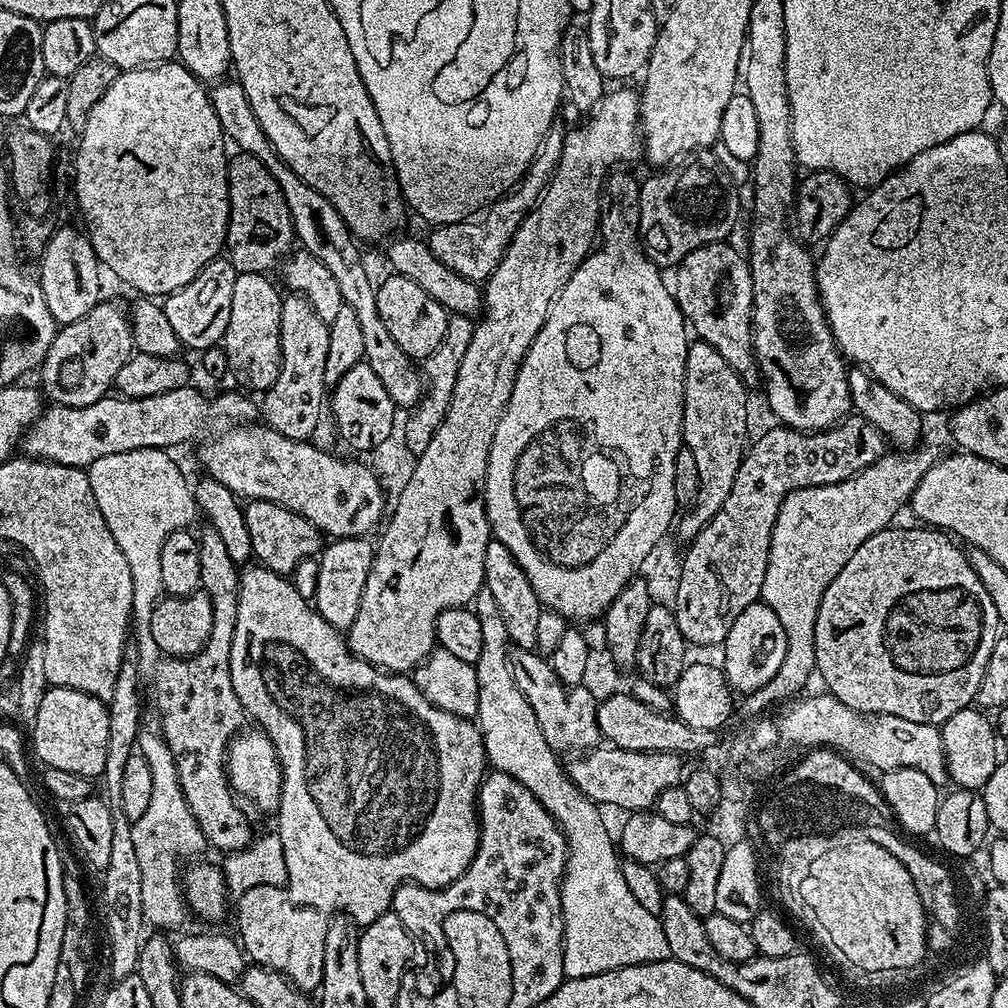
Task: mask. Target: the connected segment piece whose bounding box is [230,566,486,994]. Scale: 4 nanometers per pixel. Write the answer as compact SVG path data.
M248 566L240 572L240 593L238 594L238 622L234 626L234 642L230 646L230 682L234 686L234 694L238 694L238 698L242 702L245 713L249 717L252 716L257 720L259 727L273 740L274 726L276 726L276 712L280 712L284 716L284 720L292 722L292 704L304 690L308 688L308 682L298 682L300 674L306 670L310 676L318 676L324 678L326 682L334 684L334 686L354 686L354 696L334 696L334 720L318 720L316 708L314 712L308 712L310 716L314 714L310 726L310 732L316 732L318 742L320 744L312 744L318 748L310 748L310 744L306 748L302 748L306 762L310 764L308 770L314 772L324 772L324 782L328 784L328 818L320 816L320 806L314 806L314 802L310 800L304 782L292 782L286 790L286 794L280 795L280 807L278 809L278 817L280 816L280 829L278 835L285 852L286 874L288 875L287 883L283 887L274 885L254 886L253 889L248 889L238 896L234 904L234 912L236 908L236 924L240 927L238 933L239 943L242 945L247 959L253 965L262 968L271 968L272 971L280 973L293 988L300 989L305 994L312 994L317 991L322 982L322 958L324 957L324 928L300 928L300 924L296 921L296 908L321 908L327 914L335 913L339 910L343 915L352 919L356 925L363 926L374 922L382 913L389 911L392 906L394 894L398 891L401 884L413 883L420 884L424 888L444 888L447 884L453 884L455 880L461 876L464 871L470 866L470 862L476 853L476 847L480 841L480 822L478 819L478 805L476 795L480 792L480 783L484 781L486 775L486 757L484 755L484 740L480 736L480 729L471 719L464 719L461 716L455 716L454 713L448 713L444 709L431 704L427 698L420 692L419 686L412 678L404 674L389 674L382 668L375 668L372 664L367 664L365 660L361 660L358 656L353 656L347 639L342 635L341 629L330 626L330 622L326 622L316 612L315 607L309 601L302 598L302 594L298 594L298 590L292 585L291 579L287 576L280 576L277 572L271 572L269 568L263 566Z

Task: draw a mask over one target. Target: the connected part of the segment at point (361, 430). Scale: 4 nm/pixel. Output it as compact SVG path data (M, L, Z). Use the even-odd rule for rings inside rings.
M363 362L346 370L346 374L342 374L342 378L331 389L330 412L331 408L341 438L354 451L363 452L363 454L370 453L380 442L389 437L394 423L394 414L398 409L381 379L374 374L374 370L368 364Z

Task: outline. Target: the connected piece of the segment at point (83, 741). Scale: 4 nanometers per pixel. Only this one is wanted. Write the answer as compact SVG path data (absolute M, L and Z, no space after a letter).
M55 686L49 687L47 694L42 698L42 706L38 706L38 714L31 721L31 751L35 755L36 752L40 755L41 765L58 770L70 770L89 778L99 777L106 766L108 722L105 712L105 705L92 696L87 696L85 692Z

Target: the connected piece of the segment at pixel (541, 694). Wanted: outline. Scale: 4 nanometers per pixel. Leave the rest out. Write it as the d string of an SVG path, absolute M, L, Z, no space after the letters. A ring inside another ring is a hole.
M513 647L508 653L508 660L512 664L518 690L526 694L526 702L530 702L534 718L538 718L538 726L542 726L542 734L546 734L546 742L555 752L565 754L591 750L601 743L600 727L596 721L596 694L588 692L583 686L568 687L562 684L552 672L549 661L536 650L527 652L524 648Z

